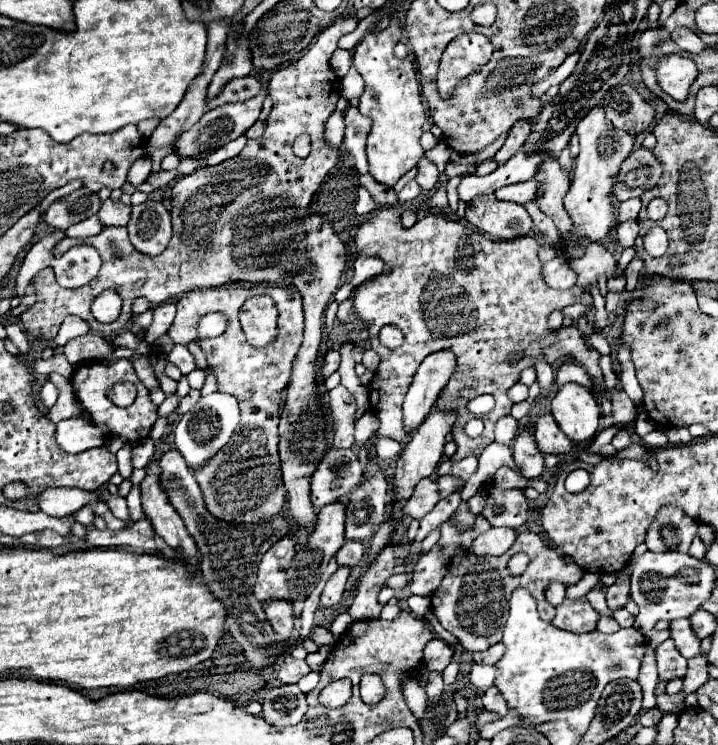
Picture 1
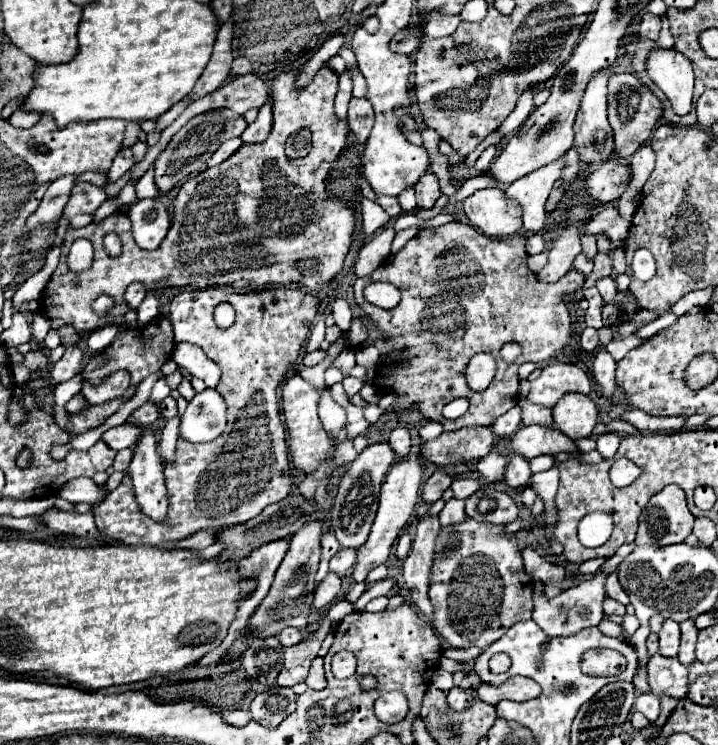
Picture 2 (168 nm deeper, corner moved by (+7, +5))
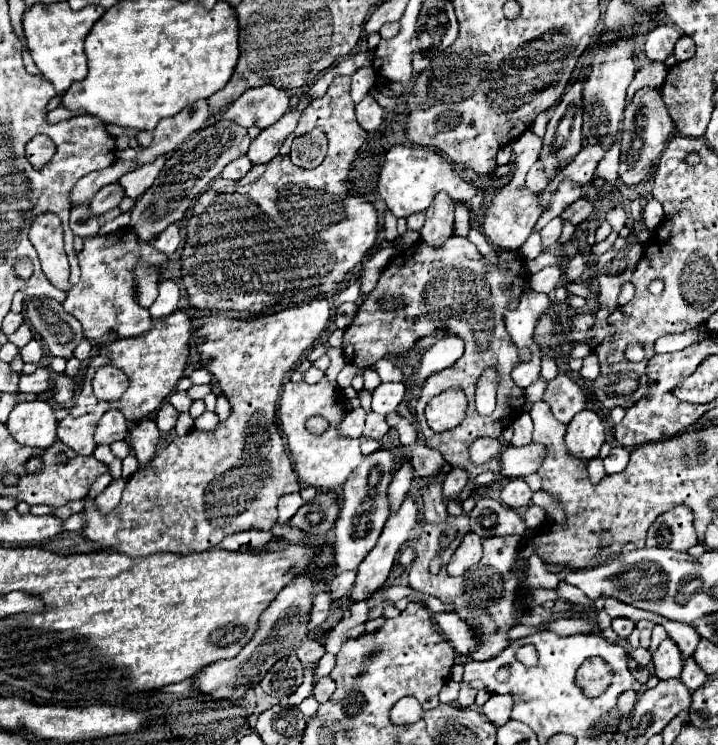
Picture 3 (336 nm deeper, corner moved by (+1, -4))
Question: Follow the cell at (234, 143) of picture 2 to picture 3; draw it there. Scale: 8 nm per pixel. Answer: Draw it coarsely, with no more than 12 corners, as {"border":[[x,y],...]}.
{"border":[[247,155],[233,159],[223,171],[223,179],[241,179],[251,161]]}

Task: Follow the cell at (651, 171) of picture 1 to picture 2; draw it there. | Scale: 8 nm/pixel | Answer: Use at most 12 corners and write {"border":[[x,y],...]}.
{"border":[[611,158],[585,178],[593,200],[611,204],[629,186],[631,168]]}

